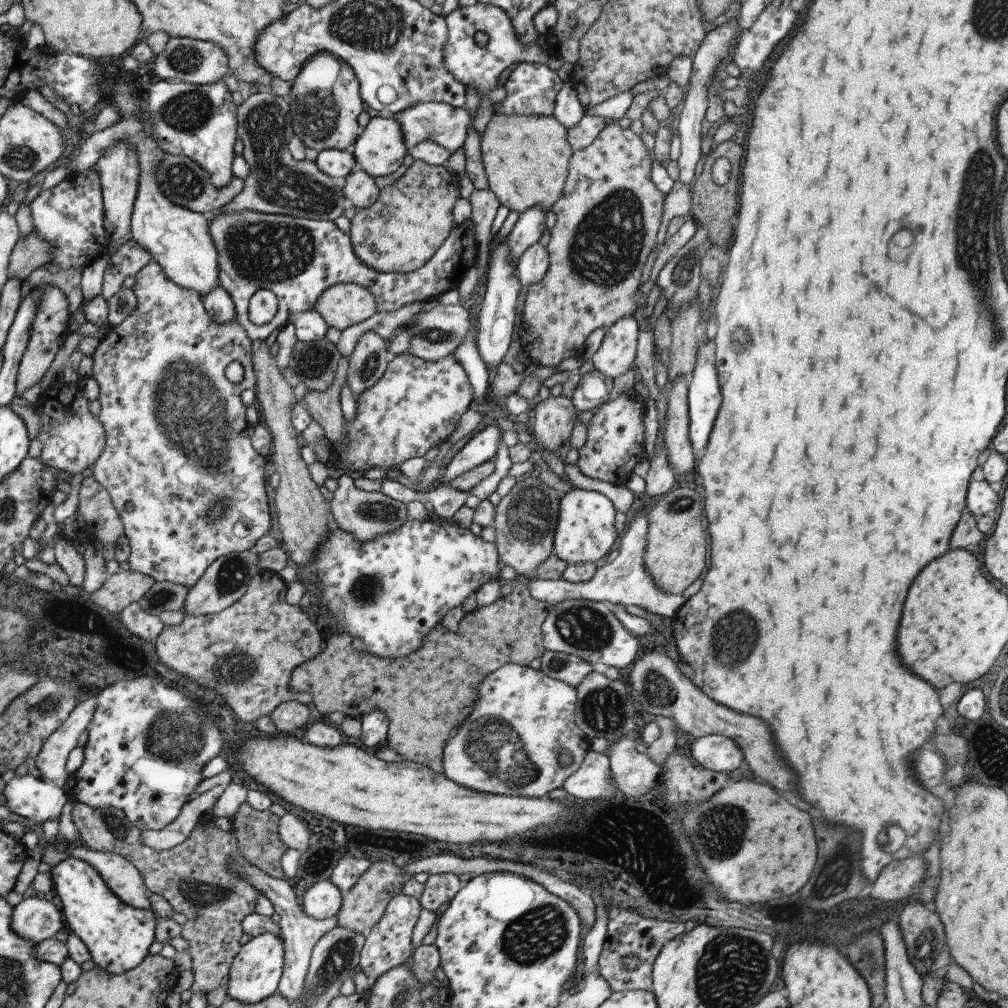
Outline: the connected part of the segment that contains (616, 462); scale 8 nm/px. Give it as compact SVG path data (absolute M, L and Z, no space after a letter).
M623 391L614 400L602 404L586 423L586 442L578 449L576 466L591 479L624 483L633 466L643 456L643 399Z

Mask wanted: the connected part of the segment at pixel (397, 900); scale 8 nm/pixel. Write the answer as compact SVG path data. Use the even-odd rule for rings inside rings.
M402 892L394 896L387 904L379 922L364 937L358 958L358 967L369 982L377 980L381 974L385 974L391 968L401 966L405 960L411 959L411 930L415 926L420 910L421 907L418 899L404 895Z

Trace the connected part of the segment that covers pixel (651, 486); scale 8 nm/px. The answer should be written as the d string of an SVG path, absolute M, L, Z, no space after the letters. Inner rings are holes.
M663 443L657 448L657 456L650 459L649 468L644 477L645 494L651 498L657 498L672 490L675 486L675 476L667 462Z

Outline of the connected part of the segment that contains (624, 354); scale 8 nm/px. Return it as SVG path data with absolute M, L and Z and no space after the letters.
M625 316L605 330L600 347L591 356L594 370L613 380L633 367L640 331L633 316Z

